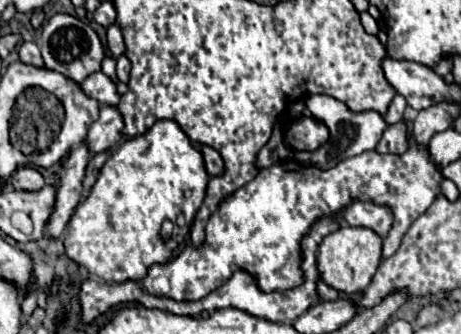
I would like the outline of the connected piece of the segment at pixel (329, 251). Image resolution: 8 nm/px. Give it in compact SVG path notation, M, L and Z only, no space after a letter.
M343 225L341 229L325 237L317 251L317 269L321 281L347 295L365 291L379 263L381 263L381 237L377 233L371 233L371 229L355 229Z

